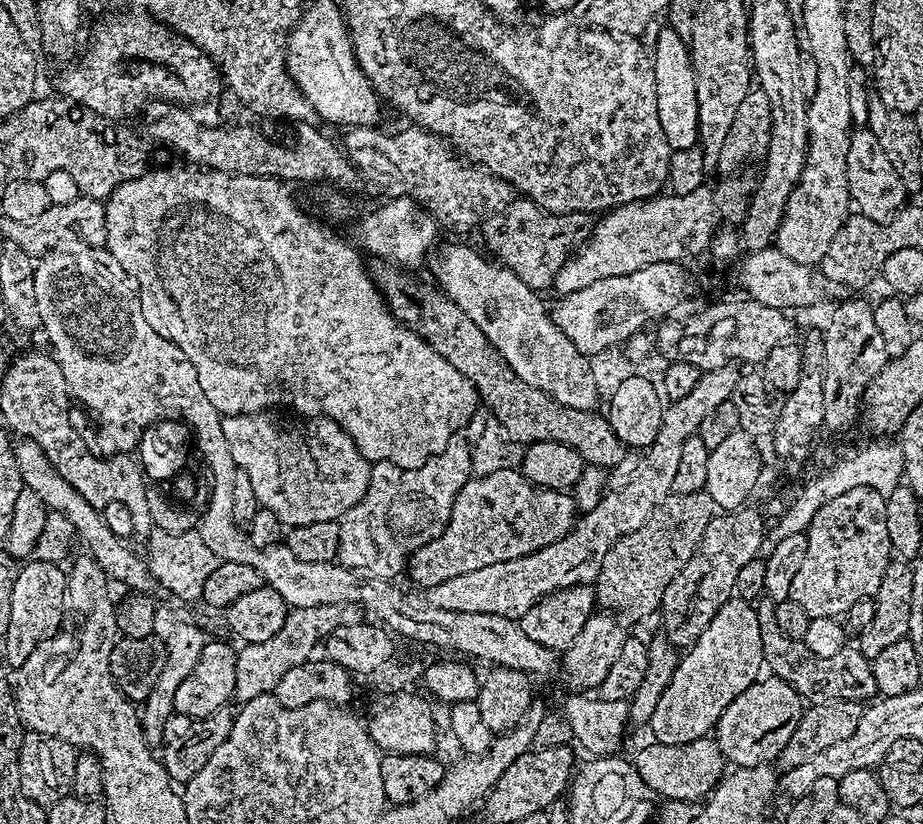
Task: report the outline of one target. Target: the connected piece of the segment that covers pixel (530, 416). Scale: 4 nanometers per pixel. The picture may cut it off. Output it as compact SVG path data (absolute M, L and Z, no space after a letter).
M486 350L481 357L485 363L481 374L481 386L493 405L499 429L516 444L531 446L541 443L556 443L569 448L573 453L582 453L589 458L605 457L624 461L624 453L615 441L611 423L605 418L584 417L559 406L553 397L522 382L499 354Z

